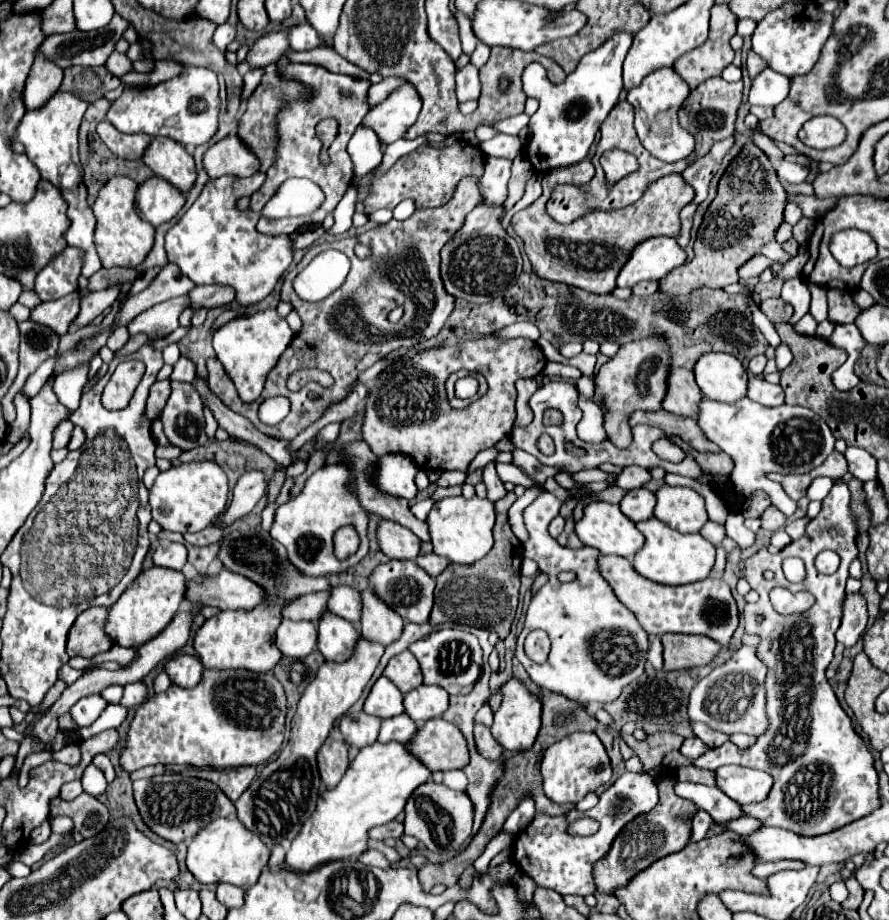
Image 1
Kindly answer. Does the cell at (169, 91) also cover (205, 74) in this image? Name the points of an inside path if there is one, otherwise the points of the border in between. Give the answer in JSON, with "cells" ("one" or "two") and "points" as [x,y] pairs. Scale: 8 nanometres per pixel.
{"cells":"one","points":[[187,89]]}

